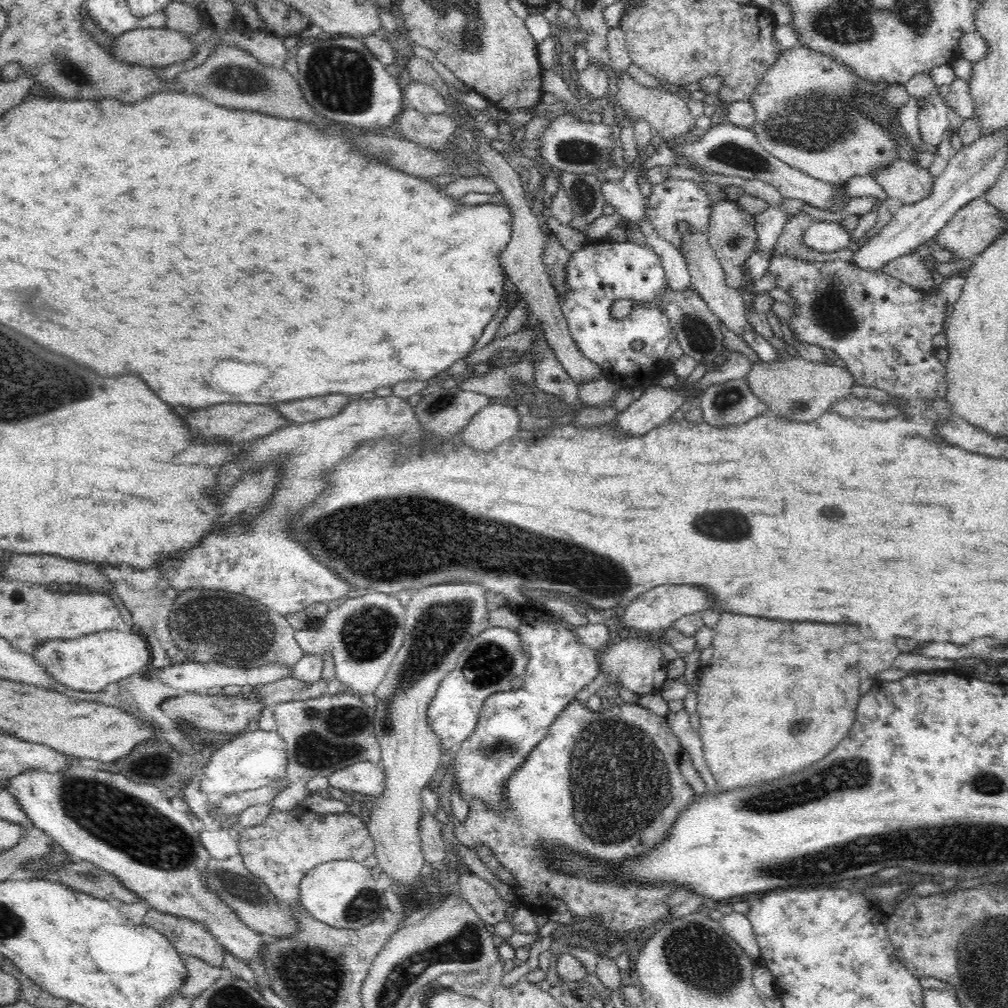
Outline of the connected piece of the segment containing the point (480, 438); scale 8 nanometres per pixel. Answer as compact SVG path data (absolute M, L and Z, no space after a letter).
M488 404L462 430L462 441L480 453L494 451L520 432L521 416L510 405Z

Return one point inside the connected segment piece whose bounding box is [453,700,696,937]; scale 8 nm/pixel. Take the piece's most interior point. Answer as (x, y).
(594, 773)

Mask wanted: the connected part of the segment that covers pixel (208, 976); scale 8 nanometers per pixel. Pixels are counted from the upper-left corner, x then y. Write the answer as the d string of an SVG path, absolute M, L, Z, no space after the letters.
M185 955L182 960L187 969L187 980L185 986L180 988L178 994L188 1000L214 986L222 978L225 969L218 966L209 966L202 959L190 955Z

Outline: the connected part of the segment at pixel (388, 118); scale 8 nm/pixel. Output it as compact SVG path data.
M354 37L314 40L300 43L294 50L299 66L297 82L306 102L328 120L362 126L386 128L404 110L402 88L386 71L386 65Z

